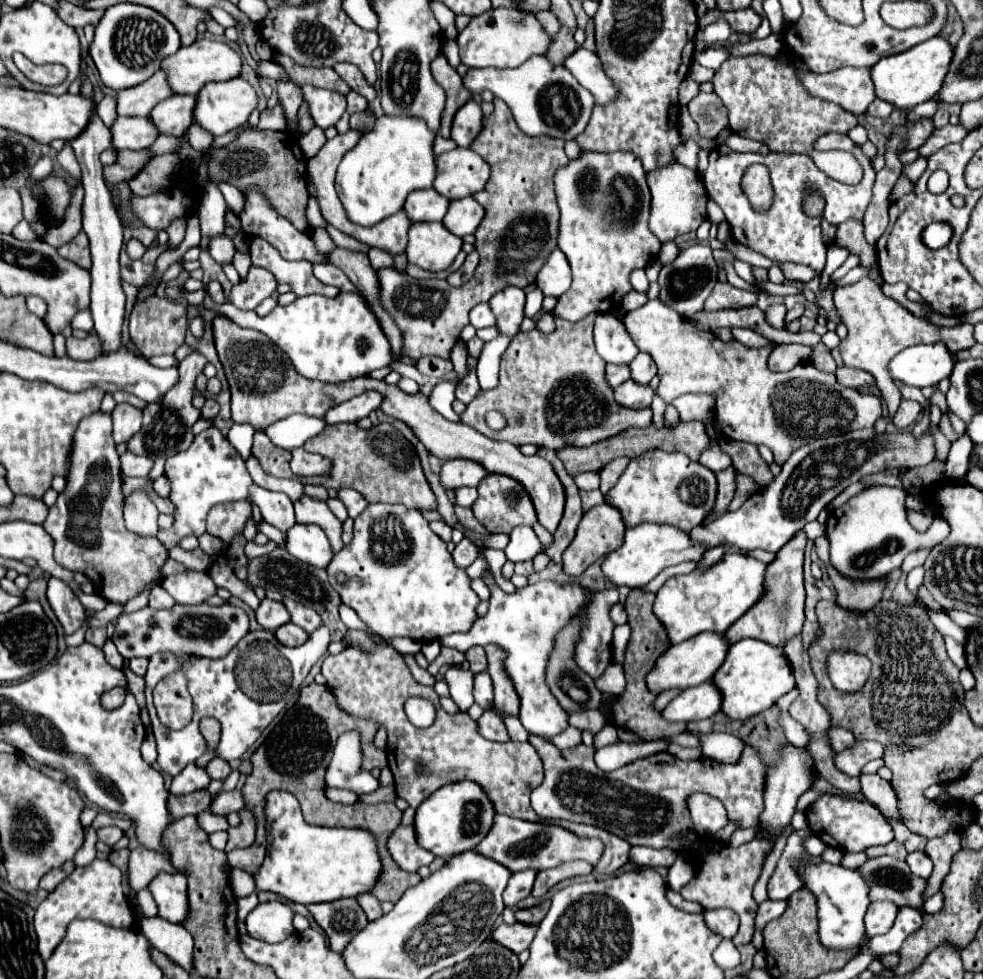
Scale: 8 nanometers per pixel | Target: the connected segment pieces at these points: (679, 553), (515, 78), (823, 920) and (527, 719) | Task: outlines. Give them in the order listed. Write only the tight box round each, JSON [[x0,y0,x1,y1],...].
[[602,523,704,587],[464,55,594,139],[798,859,870,951],[440,569,618,739]]

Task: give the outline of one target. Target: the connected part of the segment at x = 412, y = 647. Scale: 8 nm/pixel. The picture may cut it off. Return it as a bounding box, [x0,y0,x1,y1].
[386,637,422,655]

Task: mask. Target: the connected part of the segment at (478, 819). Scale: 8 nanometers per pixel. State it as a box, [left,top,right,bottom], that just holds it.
[416,781,494,859]

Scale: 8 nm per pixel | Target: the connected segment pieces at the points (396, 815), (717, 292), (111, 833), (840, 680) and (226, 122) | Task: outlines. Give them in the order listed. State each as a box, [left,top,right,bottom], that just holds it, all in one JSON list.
[[242,683,422,903],[704,283,758,311],[96,827,124,845],[826,651,872,693],[194,77,258,135]]

